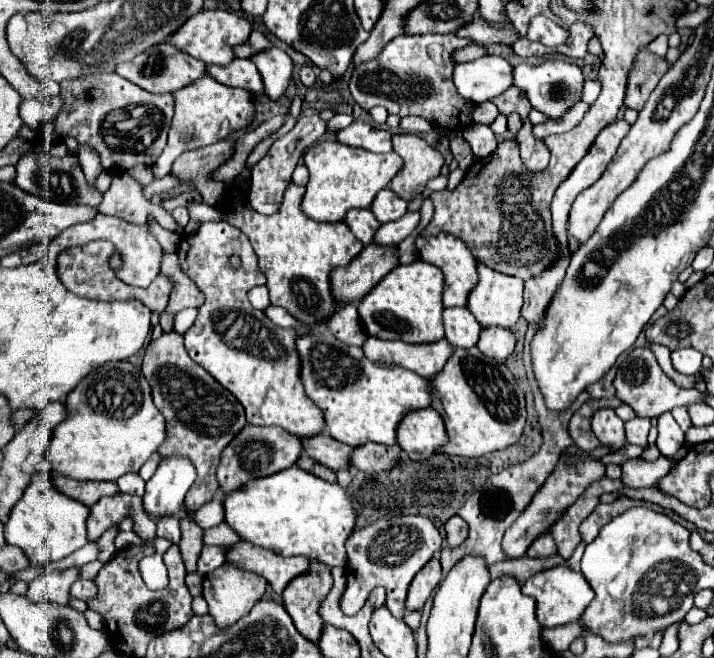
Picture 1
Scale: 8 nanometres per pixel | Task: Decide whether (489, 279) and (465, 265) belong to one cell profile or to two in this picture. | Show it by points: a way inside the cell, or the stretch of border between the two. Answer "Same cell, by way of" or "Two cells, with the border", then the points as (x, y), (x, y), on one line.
Two cells, with the border (466, 306), (468, 295), (471, 293), (471, 290), (474, 289), (478, 282), (478, 262)

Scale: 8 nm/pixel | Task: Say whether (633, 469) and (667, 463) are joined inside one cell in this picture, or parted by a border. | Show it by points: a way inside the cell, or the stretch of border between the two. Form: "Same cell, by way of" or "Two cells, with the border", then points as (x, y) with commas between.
Same cell, by way of (650, 472)

